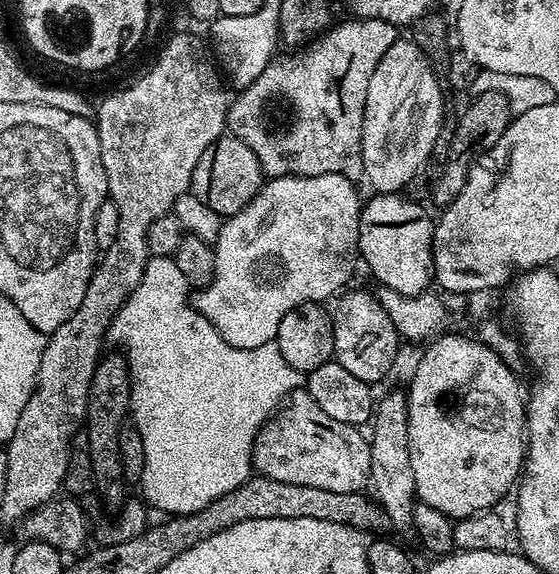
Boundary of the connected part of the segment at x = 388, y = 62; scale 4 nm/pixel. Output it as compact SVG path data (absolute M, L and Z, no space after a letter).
M399 38L398 42L384 53L372 81L368 81L368 97L364 101L364 121L362 122L362 156L364 157L364 179L370 182L375 192L398 193L402 186L421 169L426 158L438 143L442 131L442 87L436 77L428 57L409 38Z

